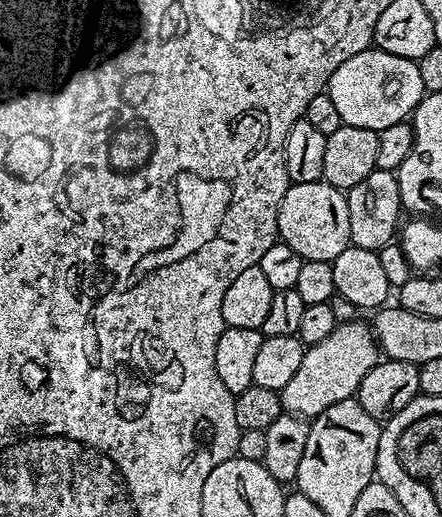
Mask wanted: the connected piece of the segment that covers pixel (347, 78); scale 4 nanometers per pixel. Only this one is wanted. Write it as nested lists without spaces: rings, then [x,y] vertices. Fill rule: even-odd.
[[[375,46],[354,54],[354,58],[346,58],[346,62],[342,62],[328,79],[326,93],[341,115],[342,124],[362,126],[379,133],[386,130],[386,126],[405,123],[426,95],[422,86],[422,74],[418,74],[417,61],[398,58],[398,54],[386,54]]]

